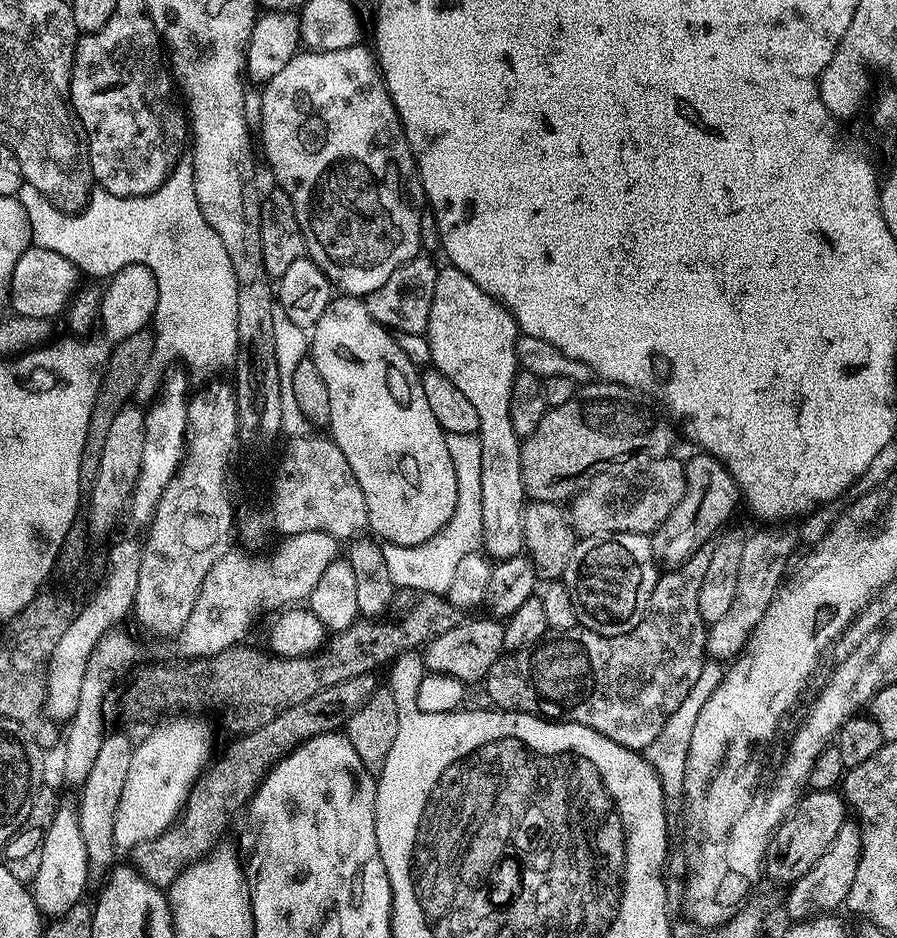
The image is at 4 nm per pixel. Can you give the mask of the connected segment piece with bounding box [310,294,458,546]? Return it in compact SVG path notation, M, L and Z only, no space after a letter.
M347 294L337 295L322 310L322 318L318 318L316 325L310 329L310 359L314 366L322 373L322 378L326 382L326 391L330 393L330 438L346 454L346 462L350 462L350 470L354 470L354 476L358 478L358 486L362 486L364 497L366 498L366 514L368 515L368 528L384 544L397 544L398 546L418 546L434 534L438 534L450 522L454 514L454 506L458 502L458 478L454 478L454 462L450 462L450 446L444 428L434 418L434 413L426 402L426 390L422 390L420 381L421 369L412 364L411 359L403 353L398 346L397 337L383 324L379 324L374 318L370 318L370 310L366 310L363 299Z

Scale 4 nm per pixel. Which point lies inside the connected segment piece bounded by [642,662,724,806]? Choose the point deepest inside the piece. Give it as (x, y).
(666, 755)

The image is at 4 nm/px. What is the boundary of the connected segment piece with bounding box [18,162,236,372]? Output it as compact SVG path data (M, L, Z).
M191 163L177 164L163 186L149 196L122 198L103 190L93 191L87 207L81 212L69 214L55 208L37 188L27 182L20 187L18 199L26 210L30 222L32 244L42 250L54 250L56 254L70 258L85 277L111 278L127 264L145 264L154 274L158 282L158 302L154 317L156 334L154 360L157 365L172 364L175 360L181 360L186 367L193 368L196 372L204 372L207 368L219 366L220 344L216 341L216 335L219 334L220 327L231 329L234 324L233 309L224 308L224 300L220 296L225 296L228 302L235 301L236 282L225 275L231 273L232 267L230 258L222 246L222 238L214 234L198 206Z

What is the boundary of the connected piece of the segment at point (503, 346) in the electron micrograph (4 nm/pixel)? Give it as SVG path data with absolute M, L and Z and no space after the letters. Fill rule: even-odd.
M444 266L437 271L436 281L434 282L434 302L430 306L430 322L428 323L428 331L426 333L429 350L432 352L431 363L442 374L446 374L446 378L450 378L450 382L454 382L454 386L458 386L458 390L462 390L462 394L466 394L466 399L474 406L474 411L478 413L478 433L482 442L482 545L483 551L487 553L493 561L509 560L518 555L518 550L524 547L524 506L526 503L526 493L524 483L522 482L522 458L520 457L521 437L514 434L514 422L510 422L510 390L512 383L518 371L516 362L516 338L518 329L516 319L506 311L503 304L499 304L490 294L486 294L478 285L466 274L462 274L462 270L451 266Z

